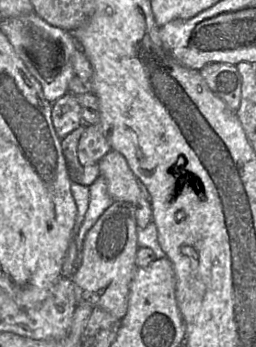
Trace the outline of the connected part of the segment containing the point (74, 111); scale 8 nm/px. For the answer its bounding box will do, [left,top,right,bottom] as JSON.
[51,93,83,140]

